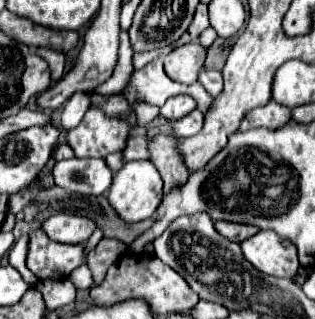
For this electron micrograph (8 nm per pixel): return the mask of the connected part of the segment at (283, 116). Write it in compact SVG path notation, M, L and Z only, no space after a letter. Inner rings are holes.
M269 100L269 104L257 106L257 108L249 110L249 114L245 114L245 118L241 120L239 130L245 132L245 130L251 130L251 128L259 128L259 126L279 128L285 122L289 122L289 114L291 114L289 108L285 108L285 106Z

